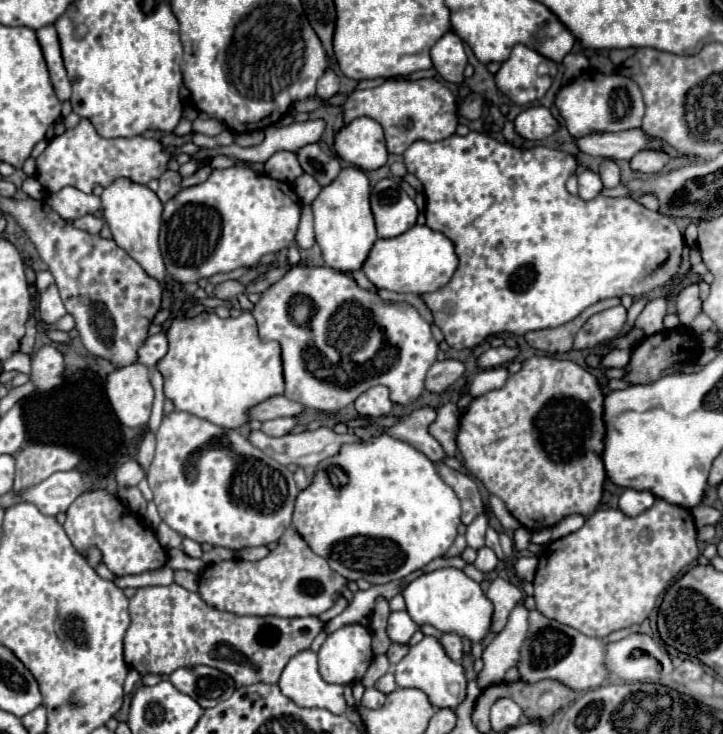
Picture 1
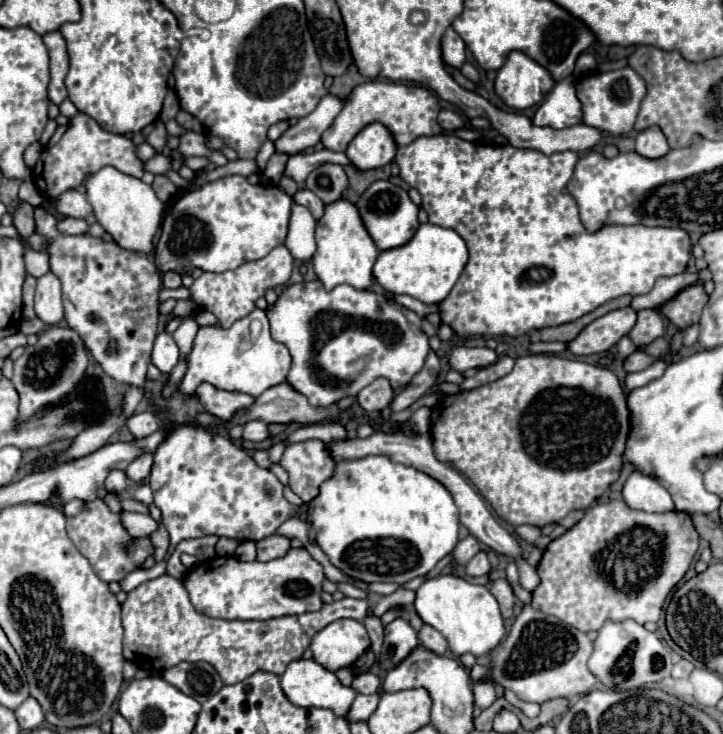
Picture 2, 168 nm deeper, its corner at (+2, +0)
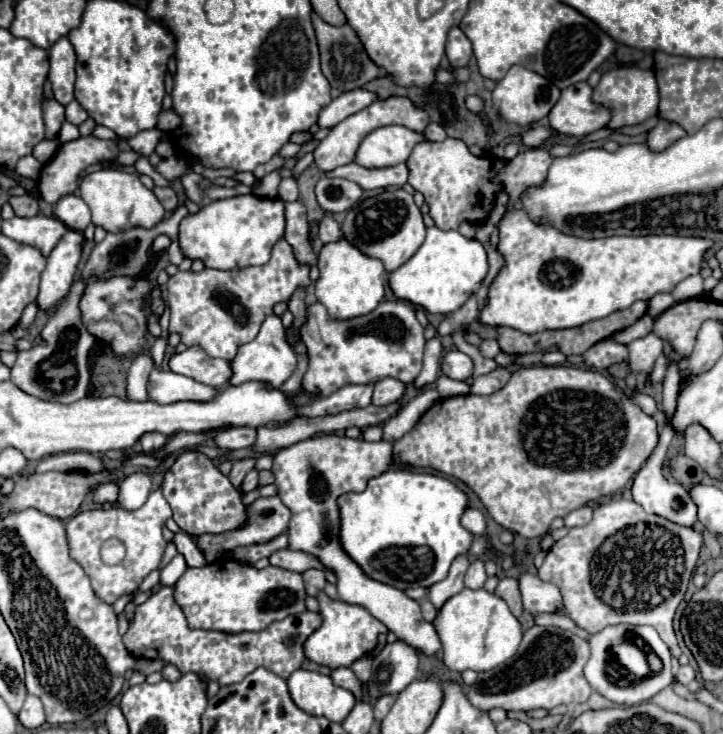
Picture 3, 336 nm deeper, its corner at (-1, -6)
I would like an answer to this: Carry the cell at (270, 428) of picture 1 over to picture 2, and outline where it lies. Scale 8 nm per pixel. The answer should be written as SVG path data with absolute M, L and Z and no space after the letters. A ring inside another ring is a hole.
M253 420L253 422L247 422L245 424L245 430L243 430L243 440L247 442L263 442L265 438L269 438L269 424L267 422L261 422L261 420Z

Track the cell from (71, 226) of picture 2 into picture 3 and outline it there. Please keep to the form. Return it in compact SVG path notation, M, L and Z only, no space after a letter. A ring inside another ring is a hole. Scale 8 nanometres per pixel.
M36 214L32 218L14 216L14 218L2 222L2 234L4 236L8 236L16 242L34 246L44 256L48 256L52 252L52 248L66 234L66 230L68 228L60 220L56 220L54 216L48 218L42 214Z

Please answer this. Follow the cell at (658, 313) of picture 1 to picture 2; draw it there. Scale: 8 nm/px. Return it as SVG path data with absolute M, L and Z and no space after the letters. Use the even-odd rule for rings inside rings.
M641 310L637 312L637 322L633 330L629 332L629 338L635 342L635 346L651 344L655 338L665 334L665 322L659 310Z

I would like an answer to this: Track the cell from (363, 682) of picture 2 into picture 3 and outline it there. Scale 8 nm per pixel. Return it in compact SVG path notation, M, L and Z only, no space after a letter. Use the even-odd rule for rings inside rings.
M334 668L330 672L330 678L336 686L342 686L346 690L350 690L356 698L362 698L362 684L360 680L354 676L354 672L350 668Z

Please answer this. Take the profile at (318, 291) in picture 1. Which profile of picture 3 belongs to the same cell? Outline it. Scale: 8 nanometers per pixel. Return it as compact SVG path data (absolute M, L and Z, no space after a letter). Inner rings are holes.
M316 302L308 306L306 324L300 336L308 348L310 366L304 374L304 390L328 396L344 384L366 384L382 378L396 378L404 384L416 380L422 370L424 354L424 328L416 312L406 302L380 302L368 316L352 320L332 320L326 308Z

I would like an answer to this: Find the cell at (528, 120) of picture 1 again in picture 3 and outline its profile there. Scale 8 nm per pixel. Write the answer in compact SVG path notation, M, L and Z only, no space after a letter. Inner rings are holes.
M580 82L562 90L548 120L556 132L580 138L604 128L610 122L610 116L612 110L608 106L592 100L592 88L588 82Z

